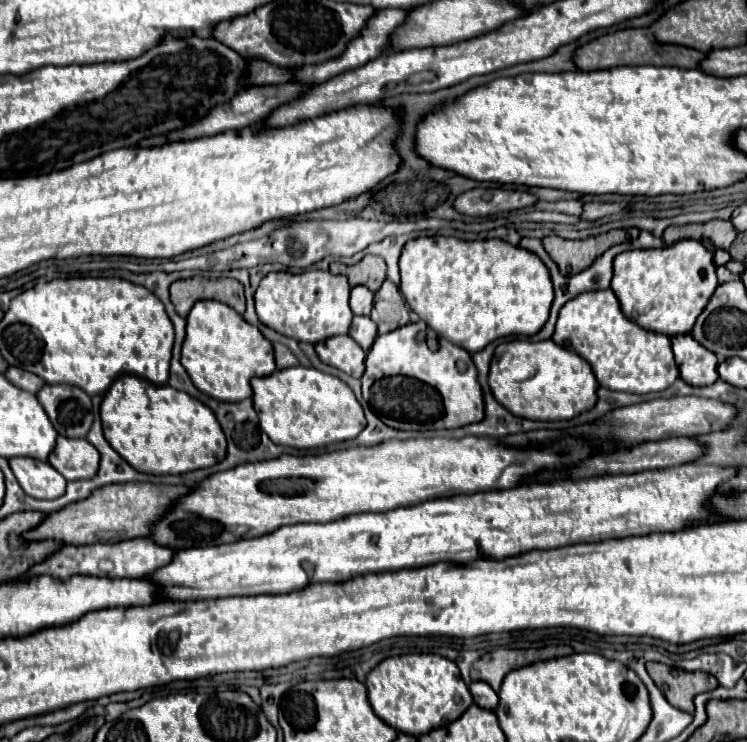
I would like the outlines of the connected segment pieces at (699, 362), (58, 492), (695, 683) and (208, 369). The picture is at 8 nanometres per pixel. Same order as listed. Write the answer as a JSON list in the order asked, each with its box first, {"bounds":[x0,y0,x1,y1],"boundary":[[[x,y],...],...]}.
[{"bounds":[672,334,718,386],"boundary":[[[690,334],[672,338],[672,350],[680,368],[680,378],[692,386],[710,386],[718,380],[716,354],[698,344]]]},{"bounds":[10,458,66,500],"boundary":[[[10,458],[10,468],[22,490],[32,498],[52,500],[64,494],[66,480],[48,462],[36,458]]]},{"bounds":[650,664,718,712],"boundary":[[[658,664],[658,672],[650,670],[654,676],[656,686],[664,692],[666,700],[684,710],[684,712],[694,712],[694,696],[714,690],[718,686],[718,680],[710,674],[704,672],[686,672],[682,668],[668,668],[666,664]]]},{"bounds":[182,300,276,402],"boundary":[[[200,300],[186,316],[186,338],[182,344],[182,366],[190,374],[194,386],[216,400],[240,402],[252,396],[250,380],[276,370],[274,348],[262,332],[248,324],[230,306],[216,300]]]}]

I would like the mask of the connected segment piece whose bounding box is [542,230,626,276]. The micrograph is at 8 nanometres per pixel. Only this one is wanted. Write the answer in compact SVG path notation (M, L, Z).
M610 230L606 234L586 238L586 240L564 240L558 236L548 236L542 242L544 242L544 250L558 264L560 272L564 276L572 276L588 268L608 248L624 240L626 240L624 230Z

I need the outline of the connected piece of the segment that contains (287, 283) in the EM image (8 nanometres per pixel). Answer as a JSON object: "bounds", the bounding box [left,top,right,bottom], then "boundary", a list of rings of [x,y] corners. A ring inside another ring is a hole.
{"bounds":[256,270,354,344],"boundary":[[[310,270],[302,274],[270,272],[262,278],[256,290],[256,314],[268,328],[298,342],[316,344],[324,338],[348,332],[354,318],[348,306],[348,298],[350,286],[348,278],[344,276],[334,276],[324,270]]]}

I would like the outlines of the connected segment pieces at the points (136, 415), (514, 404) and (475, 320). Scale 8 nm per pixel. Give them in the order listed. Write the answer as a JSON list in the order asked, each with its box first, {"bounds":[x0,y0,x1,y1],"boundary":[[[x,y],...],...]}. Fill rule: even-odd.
[{"bounds":[100,374,226,474],"boundary":[[[122,374],[104,394],[100,418],[112,448],[144,474],[184,474],[210,468],[226,456],[226,436],[214,412],[172,386],[156,386],[144,378]]]},{"bounds":[488,340,598,420],"boundary":[[[554,340],[500,344],[490,364],[488,384],[500,404],[530,420],[570,420],[590,410],[598,400],[598,382],[588,362]]]},{"bounds":[400,238,554,352],"boundary":[[[416,238],[404,244],[400,256],[400,292],[410,308],[436,332],[444,334],[454,344],[464,346],[470,352],[482,350],[488,342],[508,334],[534,334],[548,320],[554,300],[554,288],[548,268],[536,258],[536,254],[512,246],[504,240],[493,238],[464,242],[458,238]]]}]

